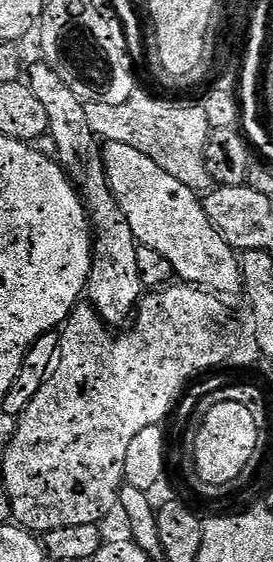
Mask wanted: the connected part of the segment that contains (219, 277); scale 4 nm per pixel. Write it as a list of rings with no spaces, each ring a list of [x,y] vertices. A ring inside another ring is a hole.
[[[106,141],[100,146],[100,153],[109,190],[115,195],[138,246],[146,245],[163,255],[182,282],[202,286],[218,295],[242,288],[238,254],[207,219],[202,198],[194,189],[179,183],[175,175],[167,175],[155,159],[135,151],[135,147],[127,147],[127,143]]]

